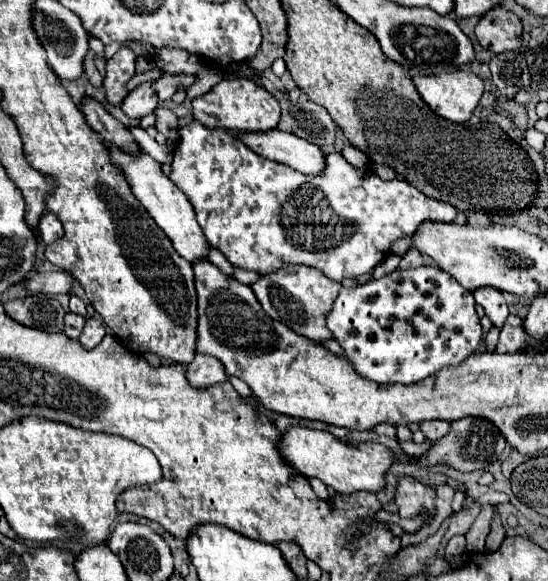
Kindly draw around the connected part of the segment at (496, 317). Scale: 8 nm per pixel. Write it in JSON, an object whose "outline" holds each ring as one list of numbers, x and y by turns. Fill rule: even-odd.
{"outline":[[475,288,473,296,475,296,475,302,479,306,483,306,485,314,491,318,491,322,495,326,505,324,505,320,509,316,509,308,505,304,501,290,497,290,497,288]]}

